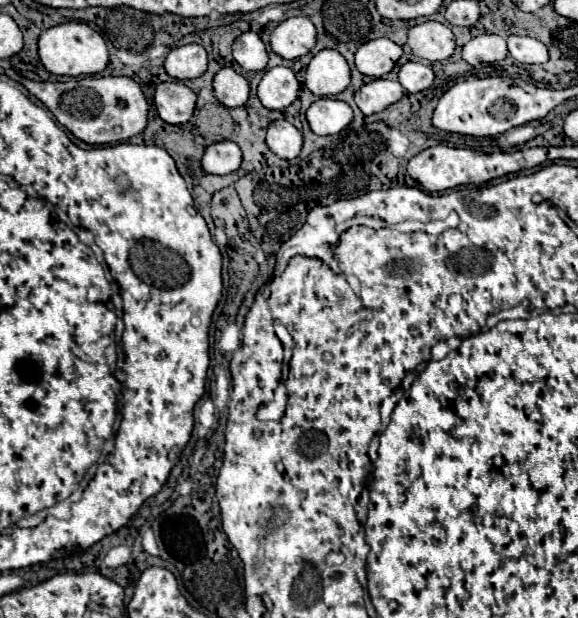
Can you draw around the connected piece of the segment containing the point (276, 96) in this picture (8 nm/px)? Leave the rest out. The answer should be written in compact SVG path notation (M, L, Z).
M286 66L270 68L258 84L258 98L270 110L284 110L300 96L300 82Z

